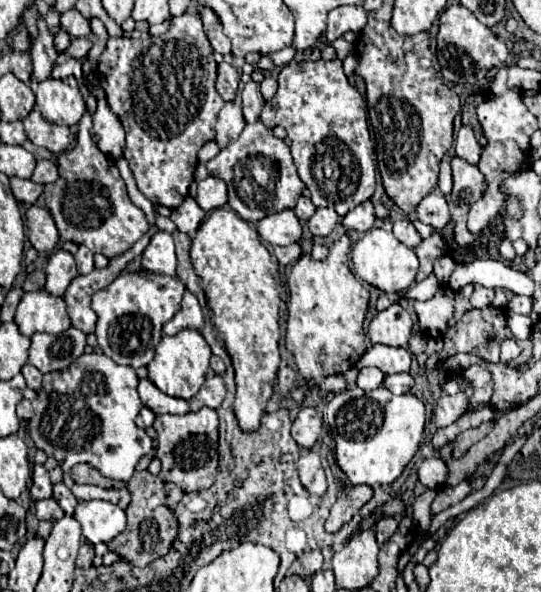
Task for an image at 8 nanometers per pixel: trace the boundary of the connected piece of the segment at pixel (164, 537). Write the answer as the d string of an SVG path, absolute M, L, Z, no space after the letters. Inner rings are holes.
M136 471L128 481L128 489L132 495L132 503L126 509L128 525L118 537L108 543L108 549L118 553L124 561L130 561L132 565L146 567L150 565L150 561L156 561L170 551L172 543L178 537L178 521L166 505L164 481L158 475L152 475L150 471Z

